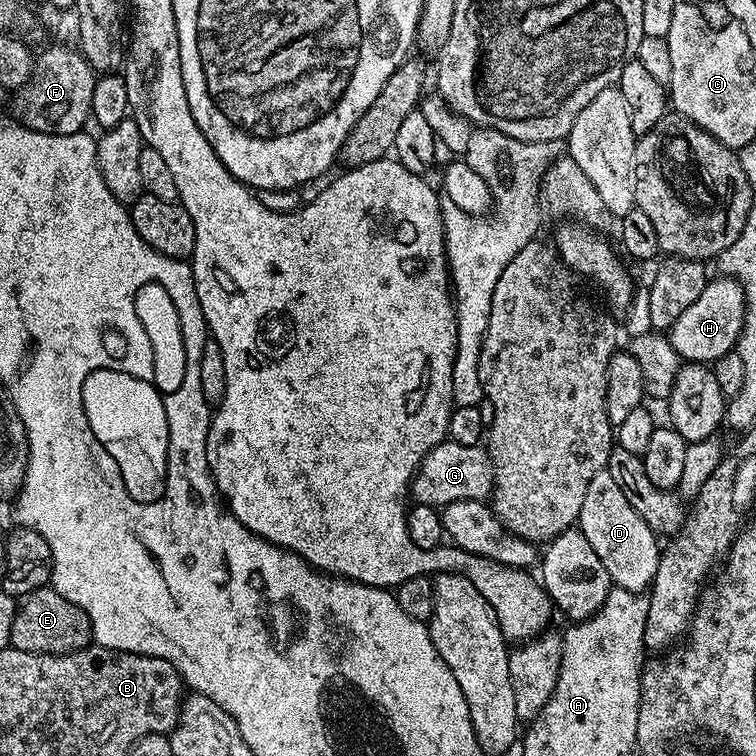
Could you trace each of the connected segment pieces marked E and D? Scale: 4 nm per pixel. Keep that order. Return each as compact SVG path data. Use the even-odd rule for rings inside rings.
M45 586L26 593L17 603L8 643L18 650L64 656L67 652L77 652L93 643L92 623L78 606L74 606L74 602L62 598L55 588Z
M607 470L599 472L587 486L585 501L579 511L578 527L602 561L617 588L643 593L651 587L662 551L659 539L630 505Z

